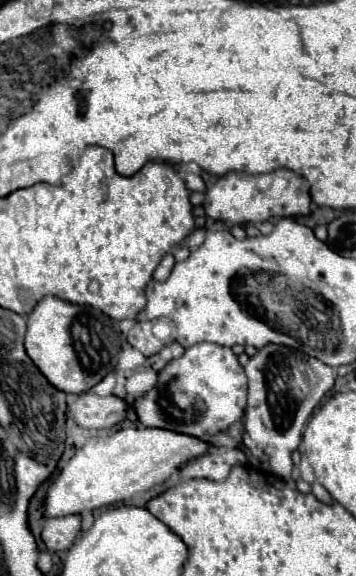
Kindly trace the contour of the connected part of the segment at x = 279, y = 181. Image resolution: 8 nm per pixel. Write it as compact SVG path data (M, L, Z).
M274 170L268 174L250 174L250 176L242 172L230 172L224 178L218 178L206 190L206 200L202 206L208 218L246 224L246 222L262 222L274 216L308 214L310 196L306 180L290 170Z

